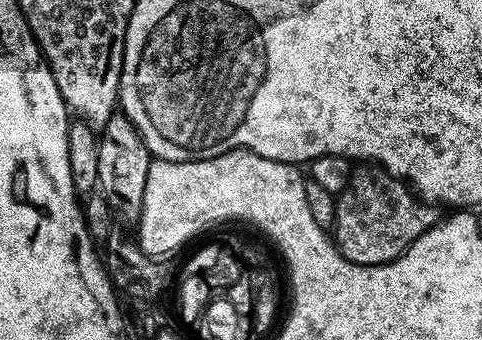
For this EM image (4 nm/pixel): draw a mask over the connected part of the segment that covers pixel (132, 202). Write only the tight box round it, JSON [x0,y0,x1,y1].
[98,111,153,226]

